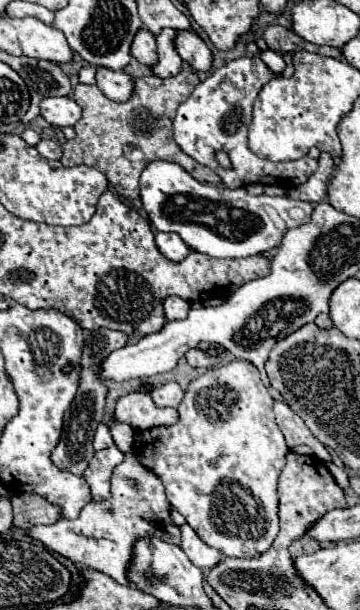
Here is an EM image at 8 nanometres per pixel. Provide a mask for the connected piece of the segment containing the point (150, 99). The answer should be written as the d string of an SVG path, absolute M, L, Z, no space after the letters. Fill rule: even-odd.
M180 71L176 77L160 79L156 75L146 75L136 81L134 95L126 103L116 103L110 101L108 97L102 95L102 91L97 85L76 85L74 87L74 101L82 107L82 117L74 125L76 137L72 141L66 141L62 145L64 157L62 165L64 167L74 167L74 165L90 165L96 167L98 171L108 173L110 171L110 185L118 191L118 195L126 199L136 199L138 197L138 179L144 167L152 161L174 161L182 169L186 169L194 179L206 181L206 183L218 183L218 175L212 169L206 169L198 165L192 157L186 157L174 137L172 137L172 119L180 103L184 103L192 89L198 85L198 77L192 71ZM126 145L138 145L144 153L140 161L130 161L124 155Z

